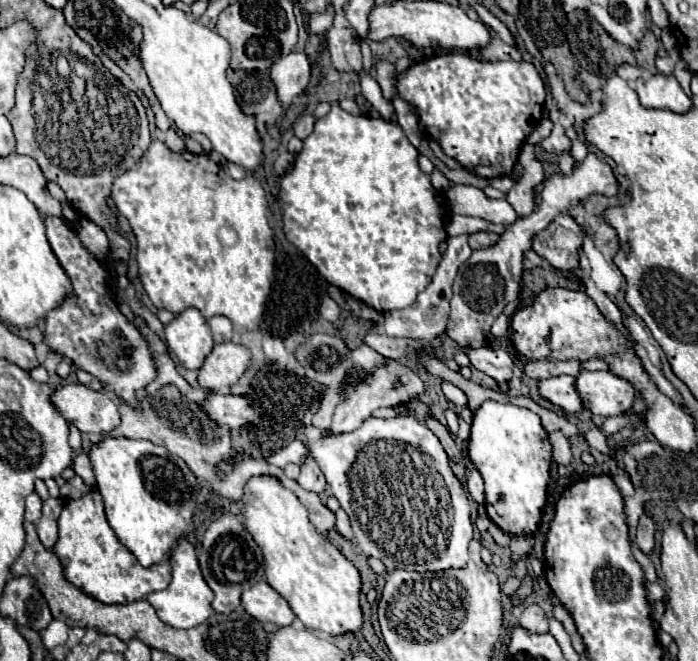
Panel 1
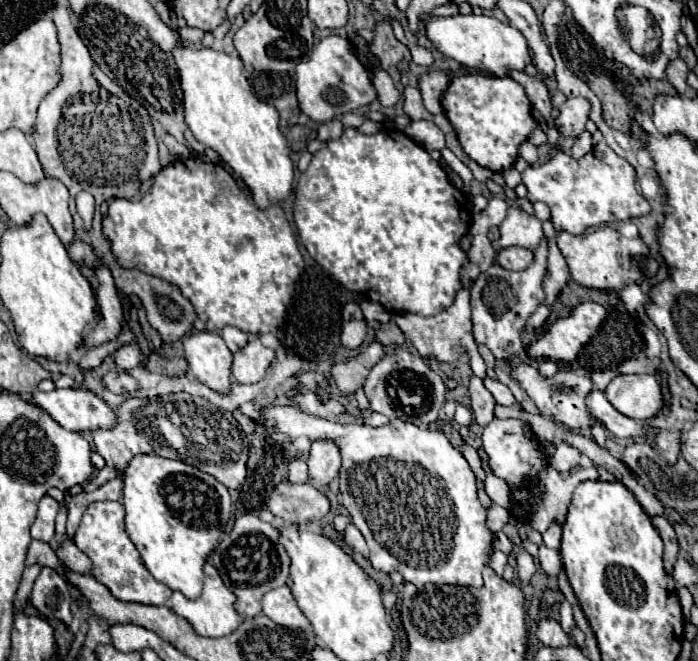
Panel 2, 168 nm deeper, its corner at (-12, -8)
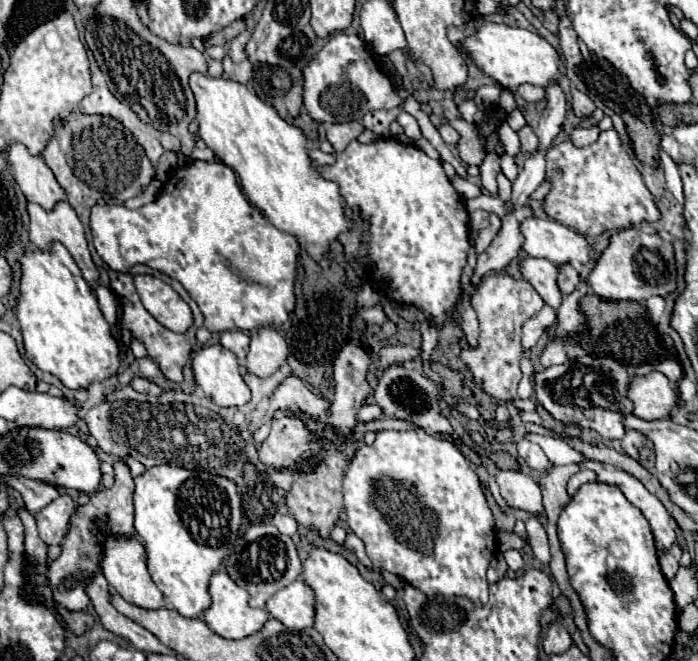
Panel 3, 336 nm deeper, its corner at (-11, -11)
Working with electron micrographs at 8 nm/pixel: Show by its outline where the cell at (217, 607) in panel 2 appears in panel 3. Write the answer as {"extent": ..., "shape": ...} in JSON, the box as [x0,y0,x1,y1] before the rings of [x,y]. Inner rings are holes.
{"extent":[203,570,269,640],"shape":[[[225,570],[217,572],[211,578],[211,586],[209,586],[209,594],[213,598],[213,606],[203,614],[205,624],[219,636],[229,638],[229,640],[239,640],[239,638],[247,638],[255,632],[259,632],[263,628],[263,624],[269,620],[269,612],[261,610],[261,608],[251,608],[249,606],[249,592],[241,586],[237,586],[229,574]]]}

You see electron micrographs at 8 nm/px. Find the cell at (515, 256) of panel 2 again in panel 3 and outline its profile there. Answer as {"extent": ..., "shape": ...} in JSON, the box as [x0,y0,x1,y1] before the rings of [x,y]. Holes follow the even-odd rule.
{"extent":[521,258,563,310],"shape":[[[525,258],[521,266],[523,276],[527,282],[531,282],[533,288],[537,288],[539,296],[553,306],[555,310],[561,306],[563,294],[557,286],[557,276],[559,276],[559,266],[545,260],[545,258]]]}

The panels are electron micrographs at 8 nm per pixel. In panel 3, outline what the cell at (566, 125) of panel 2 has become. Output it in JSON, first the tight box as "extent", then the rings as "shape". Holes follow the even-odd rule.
{"extent":[571,88,595,120],"shape":[[[571,88],[571,96],[573,96],[573,102],[571,102],[571,106],[573,106],[575,114],[577,114],[581,120],[583,120],[583,118],[589,118],[589,116],[591,116],[591,112],[595,110],[595,104],[593,104],[593,100],[591,100],[587,94],[579,92],[577,88]]]}

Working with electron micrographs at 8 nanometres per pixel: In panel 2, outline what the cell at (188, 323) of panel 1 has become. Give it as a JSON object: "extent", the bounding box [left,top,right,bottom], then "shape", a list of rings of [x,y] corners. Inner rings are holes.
{"extent":[182,331,232,393],"shape":[[[198,331],[182,341],[192,373],[210,389],[226,393],[230,387],[232,353],[218,333]]]}

